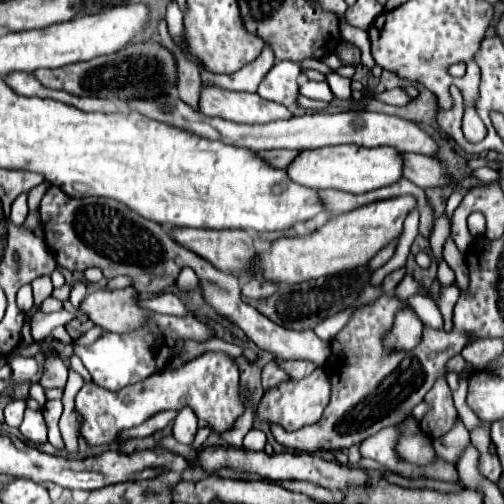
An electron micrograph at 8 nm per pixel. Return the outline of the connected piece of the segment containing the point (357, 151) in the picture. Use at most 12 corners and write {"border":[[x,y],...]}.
{"border":[[302,150],[286,174],[318,190],[364,194],[402,178],[398,150]]}

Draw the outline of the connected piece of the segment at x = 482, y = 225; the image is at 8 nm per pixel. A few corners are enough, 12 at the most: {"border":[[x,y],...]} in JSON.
{"border":[[482,212],[468,216],[468,230],[472,236],[484,236],[486,218]]}

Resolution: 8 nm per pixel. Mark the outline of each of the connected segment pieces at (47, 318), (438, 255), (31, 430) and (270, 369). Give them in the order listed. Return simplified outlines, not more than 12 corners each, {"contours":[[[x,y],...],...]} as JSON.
{"contours":[[[34,312],[28,316],[34,340],[46,338],[52,328],[74,316],[62,312]],[[444,212],[434,222],[430,248],[436,262],[442,260],[450,220]],[[26,408],[20,432],[32,444],[46,444],[48,426],[40,410]],[[268,362],[262,370],[262,388],[270,390],[286,382],[288,374]]]}

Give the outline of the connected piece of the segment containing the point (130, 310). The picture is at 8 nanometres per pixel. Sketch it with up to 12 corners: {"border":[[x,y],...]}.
{"border":[[134,288],[94,290],[82,302],[96,326],[132,332],[150,312]]}

